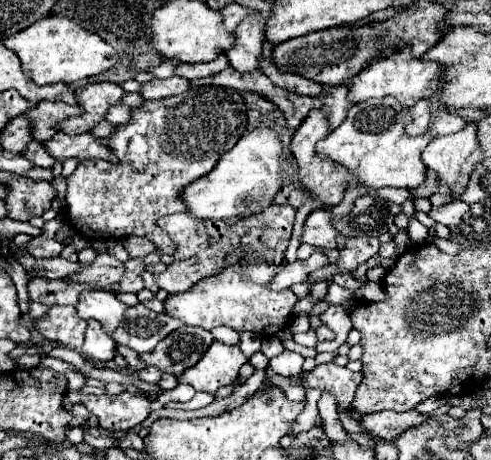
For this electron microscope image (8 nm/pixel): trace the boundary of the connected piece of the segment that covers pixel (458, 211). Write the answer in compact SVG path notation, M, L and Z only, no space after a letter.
M454 199L450 201L448 205L442 205L442 207L432 207L430 209L430 217L436 221L436 223L444 223L448 227L456 227L460 225L462 217L468 213L468 205L462 201L462 199Z

